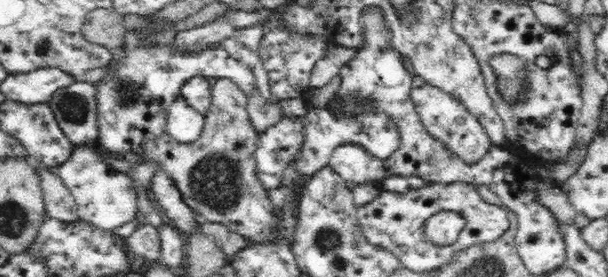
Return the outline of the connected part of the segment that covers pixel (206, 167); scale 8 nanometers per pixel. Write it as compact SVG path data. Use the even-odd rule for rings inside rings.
M229 78L217 79L211 88L211 106L205 116L205 127L202 138L194 144L182 144L169 139L167 133L144 141L136 149L126 153L127 160L136 157L141 164L154 164L158 170L164 171L174 188L178 190L182 201L194 210L194 213L210 223L222 223L230 231L244 236L248 241L266 242L274 237L274 229L278 218L275 213L273 201L270 200L269 191L264 188L262 181L258 178L257 160L255 152L259 145L258 131L249 122L246 114L248 95L233 83Z

